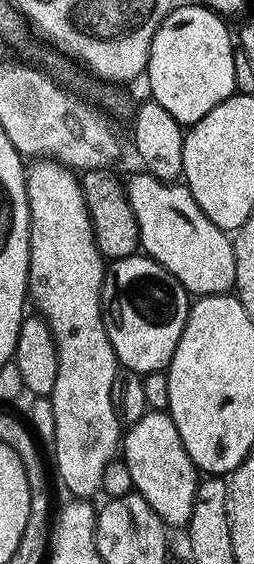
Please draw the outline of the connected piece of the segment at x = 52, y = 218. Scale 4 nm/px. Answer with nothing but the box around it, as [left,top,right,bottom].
[27,158,121,498]

